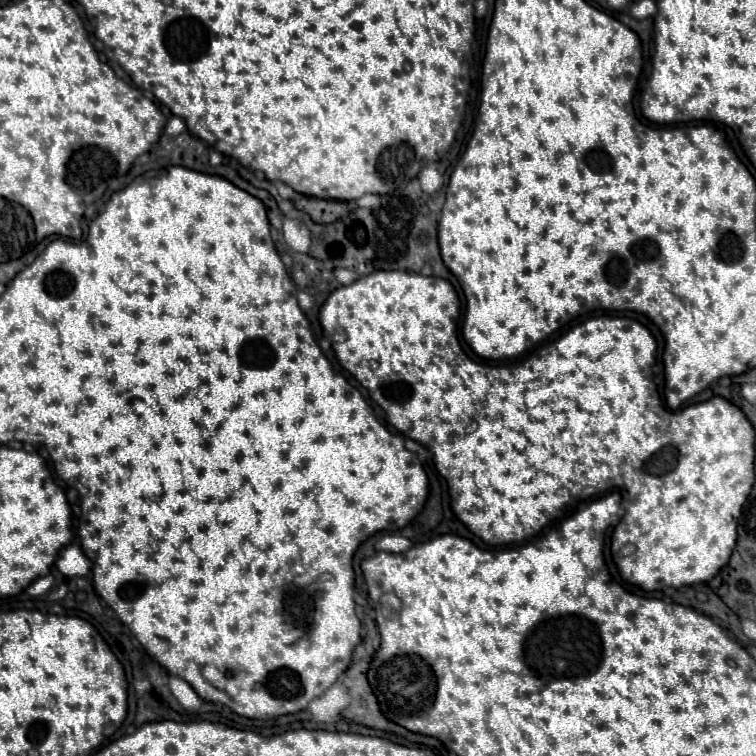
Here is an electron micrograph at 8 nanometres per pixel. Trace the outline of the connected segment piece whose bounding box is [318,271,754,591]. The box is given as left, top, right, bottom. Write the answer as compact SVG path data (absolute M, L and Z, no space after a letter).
M376 271L360 277L352 285L338 287L328 295L320 307L320 325L326 337L332 337L332 349L338 363L368 391L368 397L386 413L386 421L408 439L420 443L434 455L434 465L438 473L448 481L450 507L454 515L486 545L508 545L524 541L538 533L550 521L562 517L568 509L602 493L620 493L626 513L614 527L610 553L616 563L620 577L642 591L660 591L664 587L680 587L710 581L728 561L736 545L736 517L742 513L742 505L754 483L752 459L754 459L754 431L744 413L722 397L690 405L678 413L662 409L658 391L648 377L648 369L654 365L656 339L652 333L634 319L624 317L592 317L554 343L540 343L524 363L520 365L480 365L474 363L466 353L462 353L458 333L460 301L454 287L438 277L422 277L418 273L406 271Z

